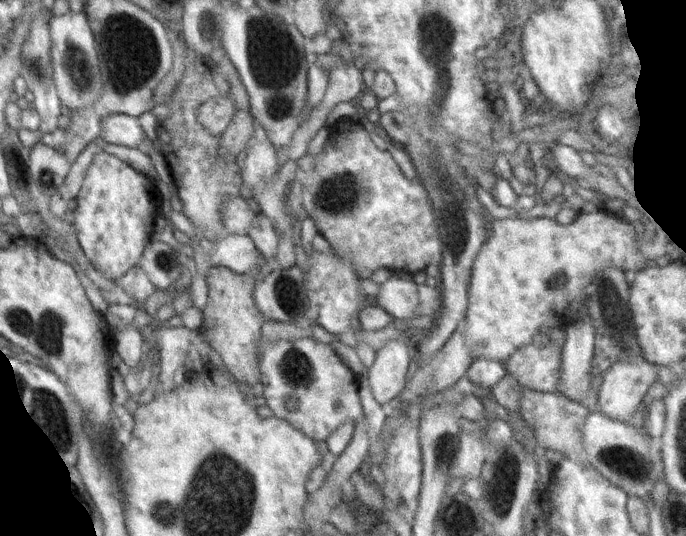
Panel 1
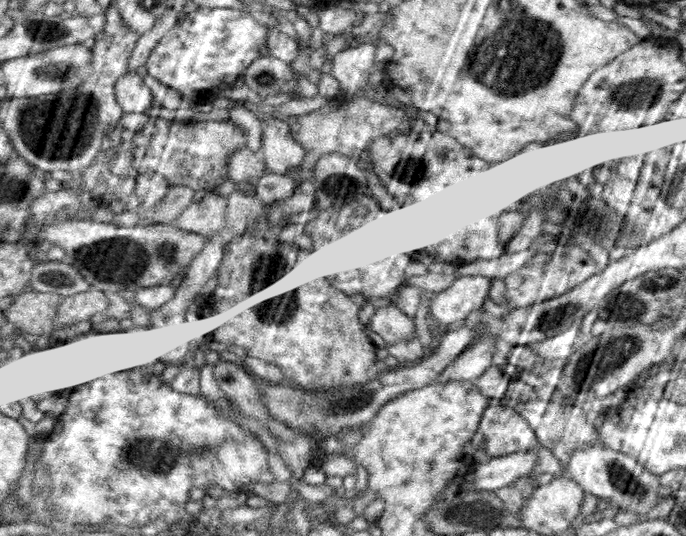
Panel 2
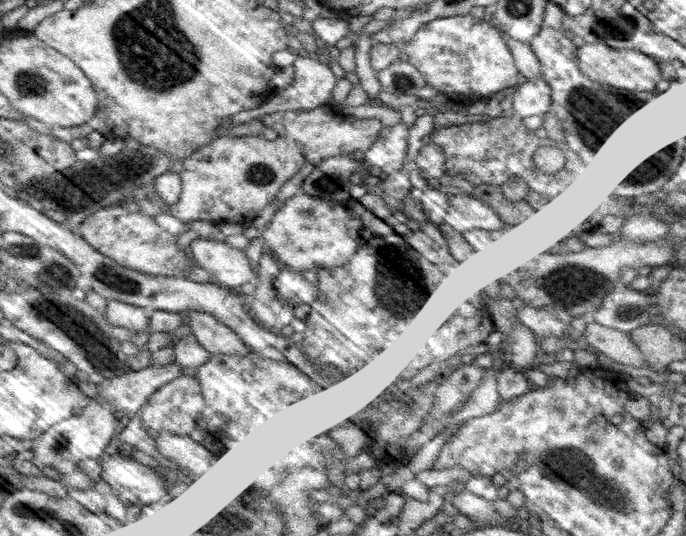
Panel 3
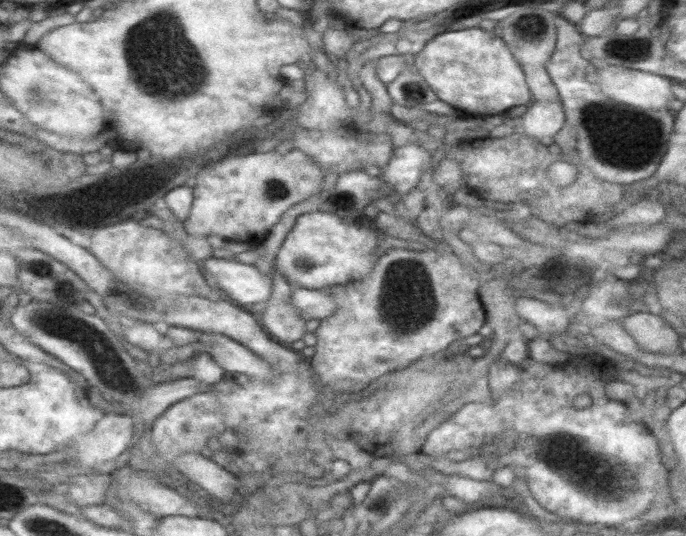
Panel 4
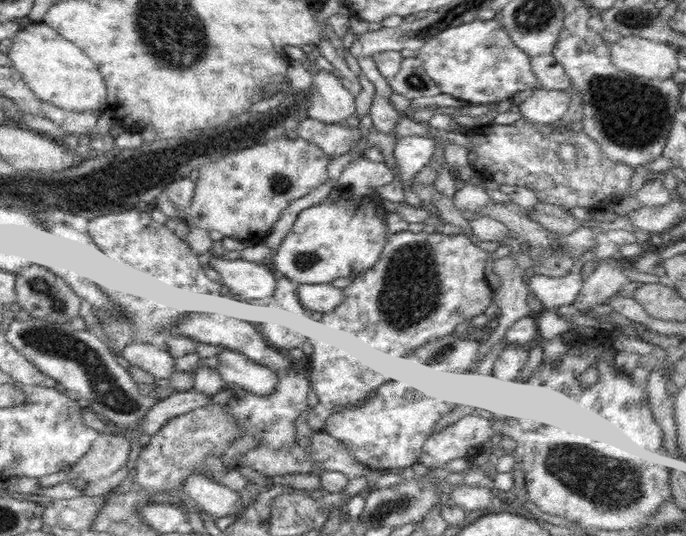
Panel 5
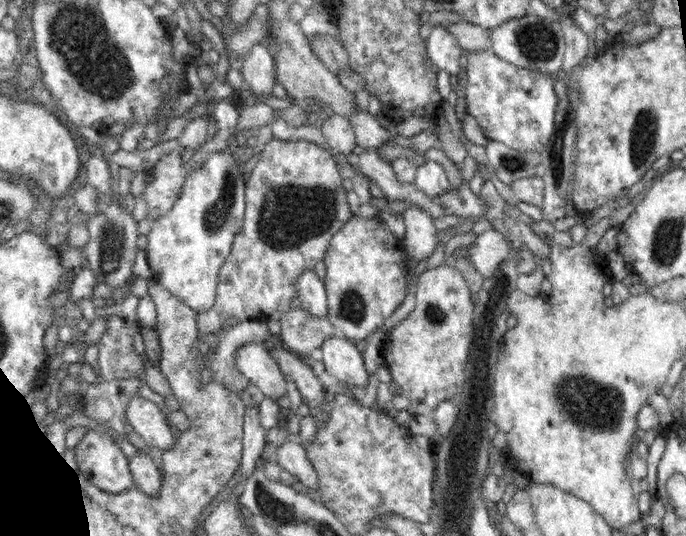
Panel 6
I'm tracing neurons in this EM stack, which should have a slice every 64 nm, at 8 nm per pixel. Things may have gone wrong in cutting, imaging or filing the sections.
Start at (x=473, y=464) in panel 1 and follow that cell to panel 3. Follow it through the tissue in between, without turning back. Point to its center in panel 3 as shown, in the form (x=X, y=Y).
(x=119, y=315)

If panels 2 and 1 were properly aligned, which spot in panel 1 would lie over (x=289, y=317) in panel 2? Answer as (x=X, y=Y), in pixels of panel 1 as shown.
(x=366, y=202)

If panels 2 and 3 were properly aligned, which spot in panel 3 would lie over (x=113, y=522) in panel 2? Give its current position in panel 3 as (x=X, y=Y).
(x=591, y=535)

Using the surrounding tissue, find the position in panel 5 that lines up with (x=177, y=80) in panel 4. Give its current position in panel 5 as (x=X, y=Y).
(x=185, y=53)

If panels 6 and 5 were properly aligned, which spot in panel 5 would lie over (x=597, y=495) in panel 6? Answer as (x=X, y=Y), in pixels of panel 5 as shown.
(x=80, y=35)

